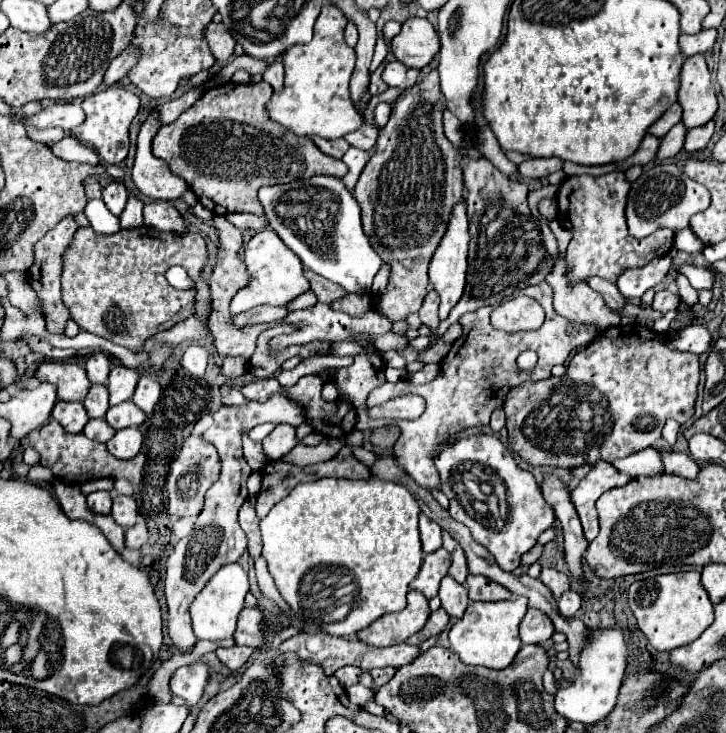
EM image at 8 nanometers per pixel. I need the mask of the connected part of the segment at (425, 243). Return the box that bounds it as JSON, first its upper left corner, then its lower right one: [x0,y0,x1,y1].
[353,69,463,321]

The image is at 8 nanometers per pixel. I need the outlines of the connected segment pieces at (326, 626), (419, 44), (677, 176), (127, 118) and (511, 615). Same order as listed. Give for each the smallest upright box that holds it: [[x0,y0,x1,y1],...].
[[261,477,423,637],[391,17,439,67],[627,165,709,237],[71,85,139,165],[449,597,527,669]]

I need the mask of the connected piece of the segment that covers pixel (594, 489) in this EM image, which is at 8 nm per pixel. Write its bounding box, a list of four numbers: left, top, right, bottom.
[571,461,631,543]

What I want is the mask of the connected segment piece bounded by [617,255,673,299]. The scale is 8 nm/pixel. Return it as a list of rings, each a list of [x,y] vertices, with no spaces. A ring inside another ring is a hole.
[[[663,255],[645,267],[625,269],[617,279],[617,289],[623,299],[641,299],[647,289],[659,285],[665,279],[665,275],[671,271],[671,265],[671,255]]]

